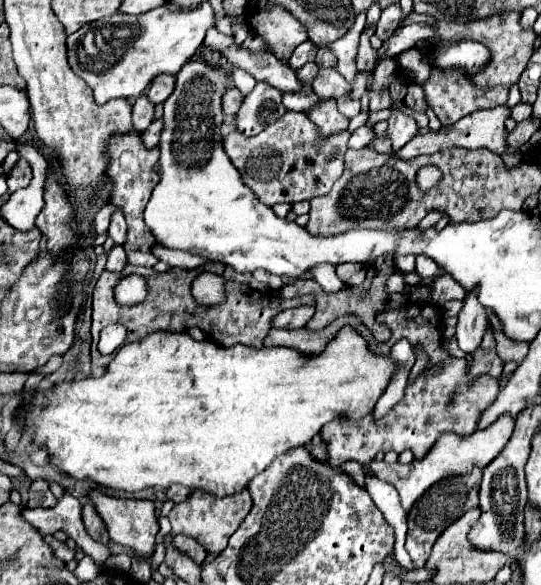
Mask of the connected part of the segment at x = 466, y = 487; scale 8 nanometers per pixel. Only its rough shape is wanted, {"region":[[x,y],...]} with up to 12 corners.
{"region":[[483,470],[445,478],[409,510],[405,548],[423,568],[439,534],[479,506]]}

